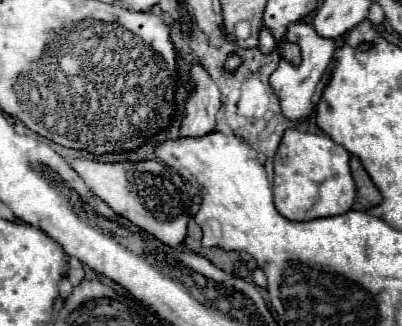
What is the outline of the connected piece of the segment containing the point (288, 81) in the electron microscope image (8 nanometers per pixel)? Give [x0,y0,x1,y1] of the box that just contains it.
[269,22,337,122]

